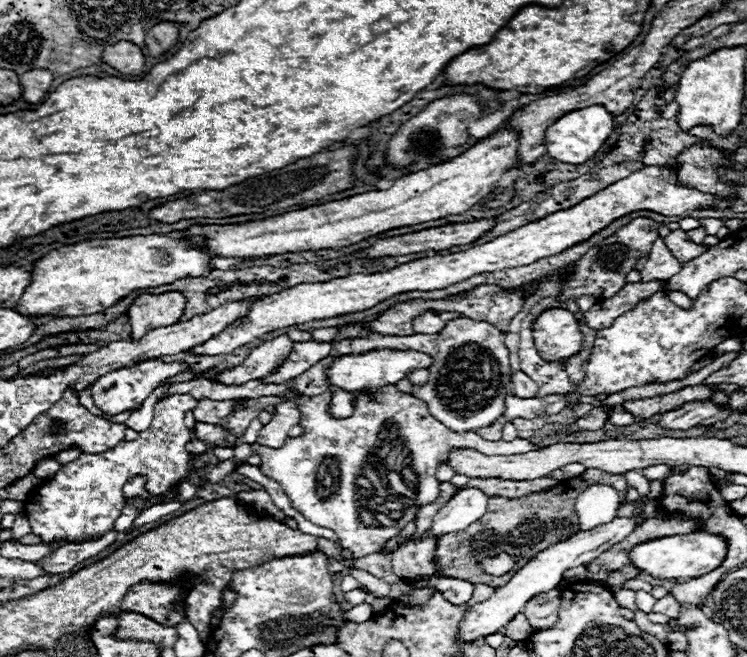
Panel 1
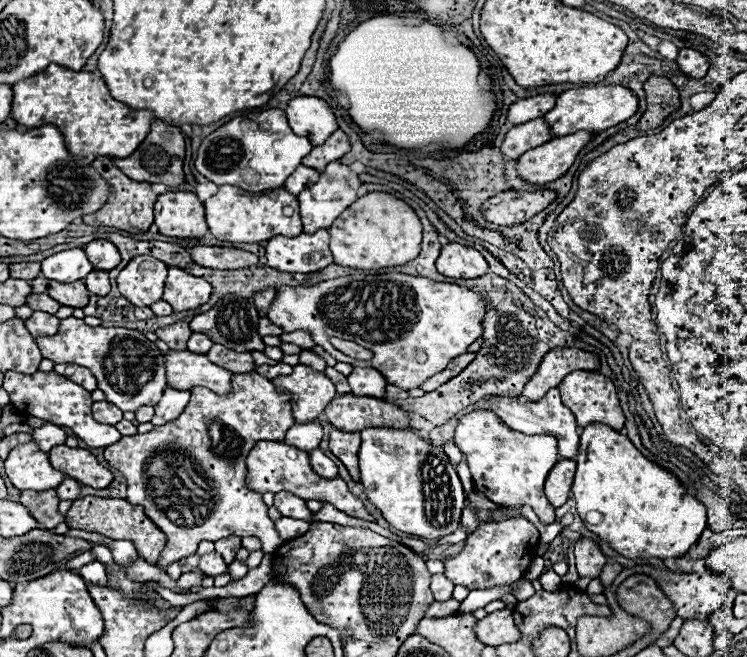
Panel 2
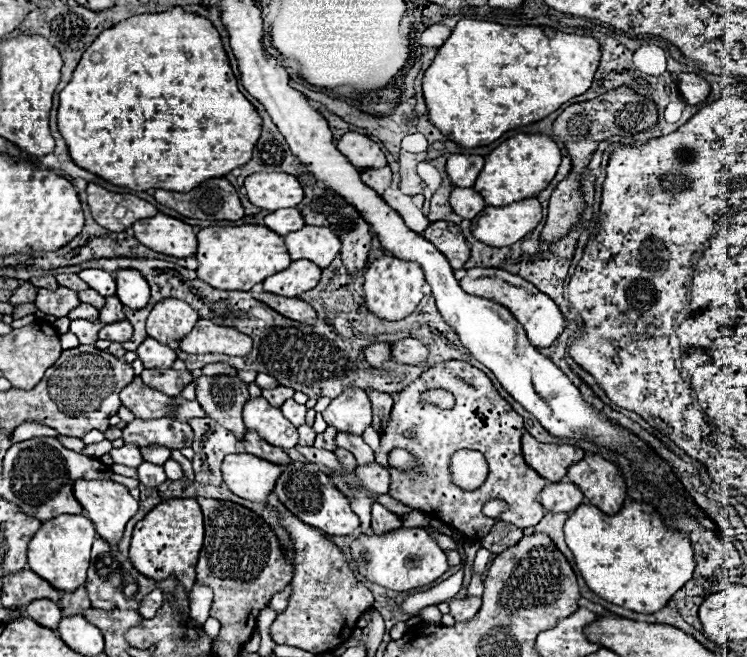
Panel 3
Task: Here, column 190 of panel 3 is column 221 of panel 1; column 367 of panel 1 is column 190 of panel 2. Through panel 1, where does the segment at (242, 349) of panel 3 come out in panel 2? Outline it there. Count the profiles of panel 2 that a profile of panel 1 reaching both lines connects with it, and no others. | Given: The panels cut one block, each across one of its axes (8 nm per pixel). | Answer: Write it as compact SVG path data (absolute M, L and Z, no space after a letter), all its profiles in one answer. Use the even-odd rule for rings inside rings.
M174 266L168 268L164 300L174 308L174 312L194 310L206 304L210 296L212 296L212 286L204 278L192 276Z

